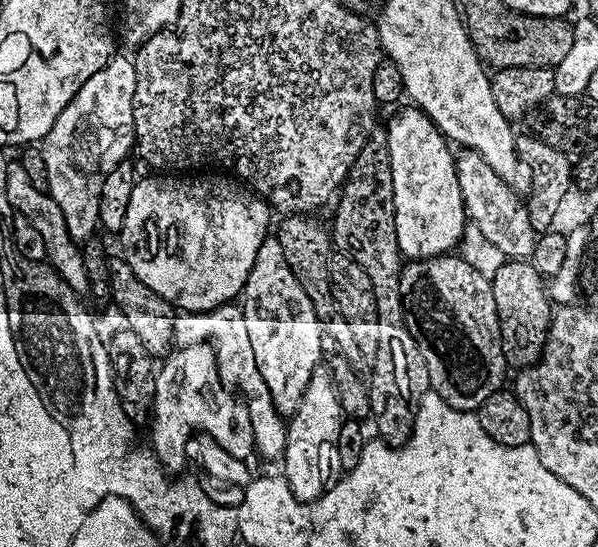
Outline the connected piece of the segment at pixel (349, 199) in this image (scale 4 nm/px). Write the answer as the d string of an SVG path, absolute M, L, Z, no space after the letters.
M374 129L367 137L363 149L359 149L359 157L349 168L349 177L340 188L336 203L333 227L331 223L332 246L340 254L352 257L363 269L363 273L371 277L375 293L379 349L371 357L371 374L367 379L371 415L374 420L377 418L377 431L381 434L378 436L390 447L402 447L413 432L421 396L426 395L431 388L423 353L419 353L419 345L407 329L405 312L401 305L399 281L403 256L395 233L393 182L387 133L384 129Z

